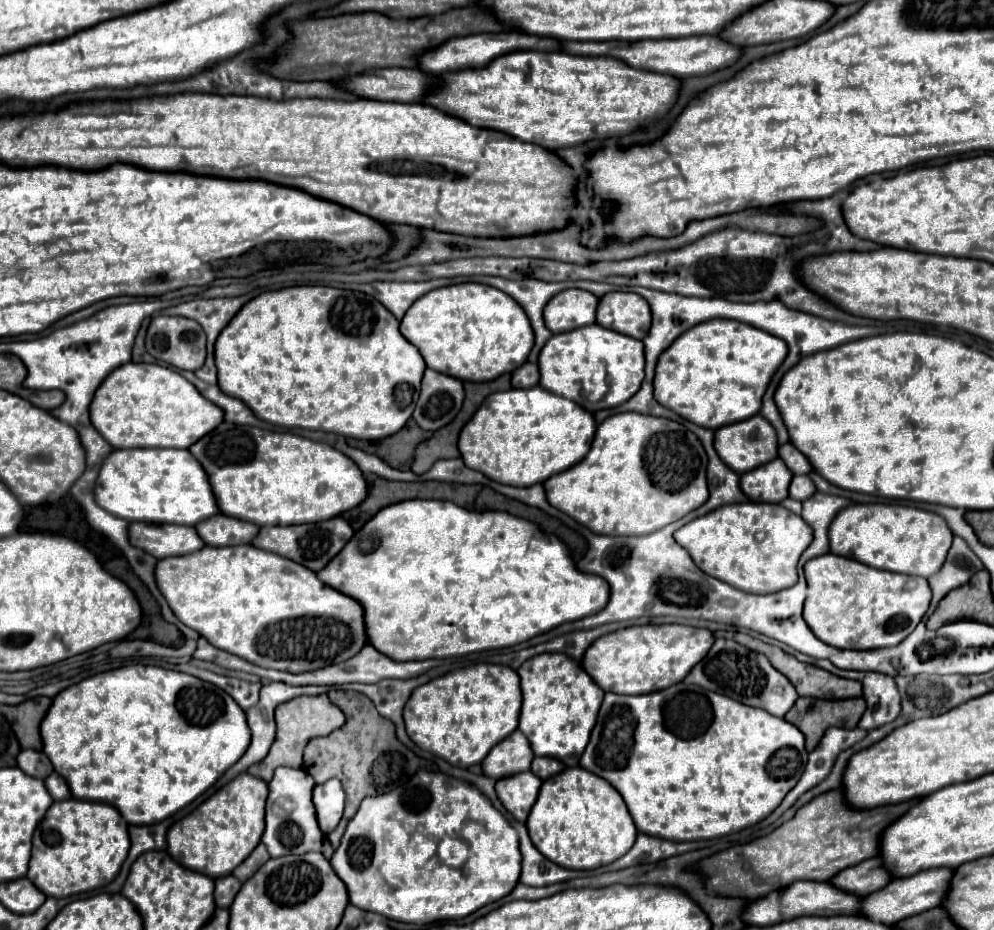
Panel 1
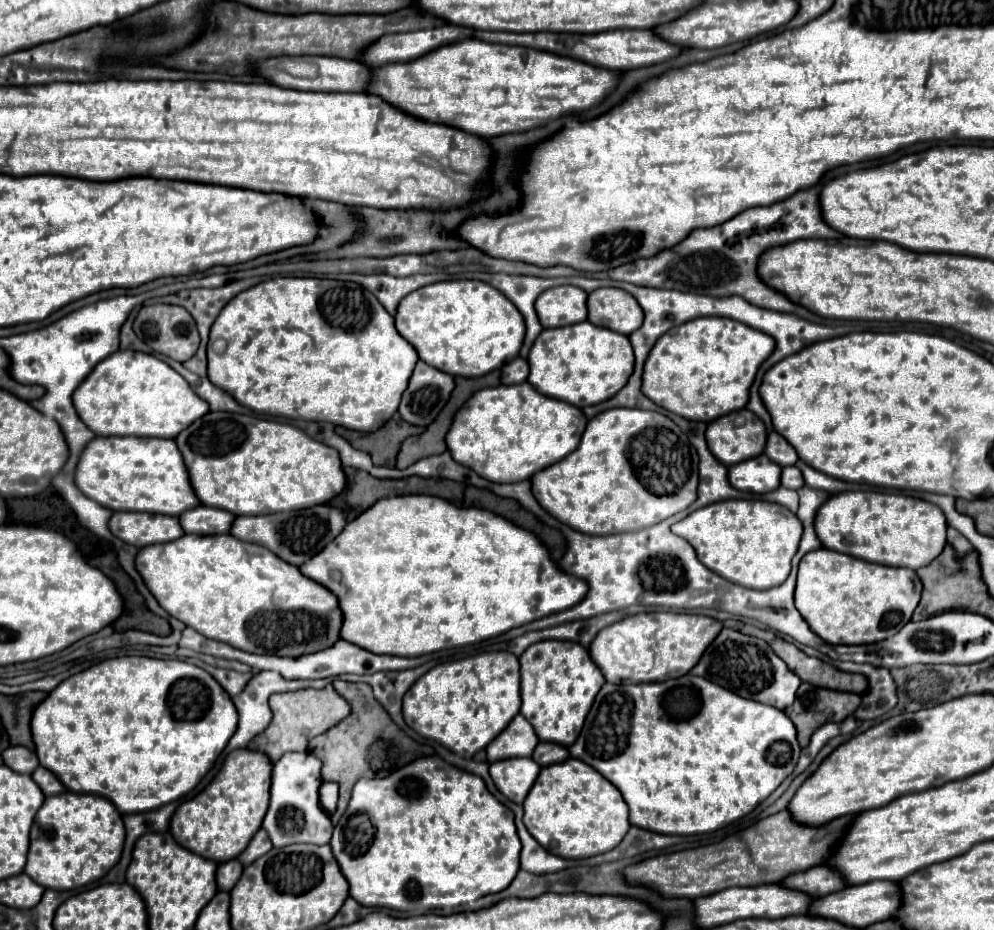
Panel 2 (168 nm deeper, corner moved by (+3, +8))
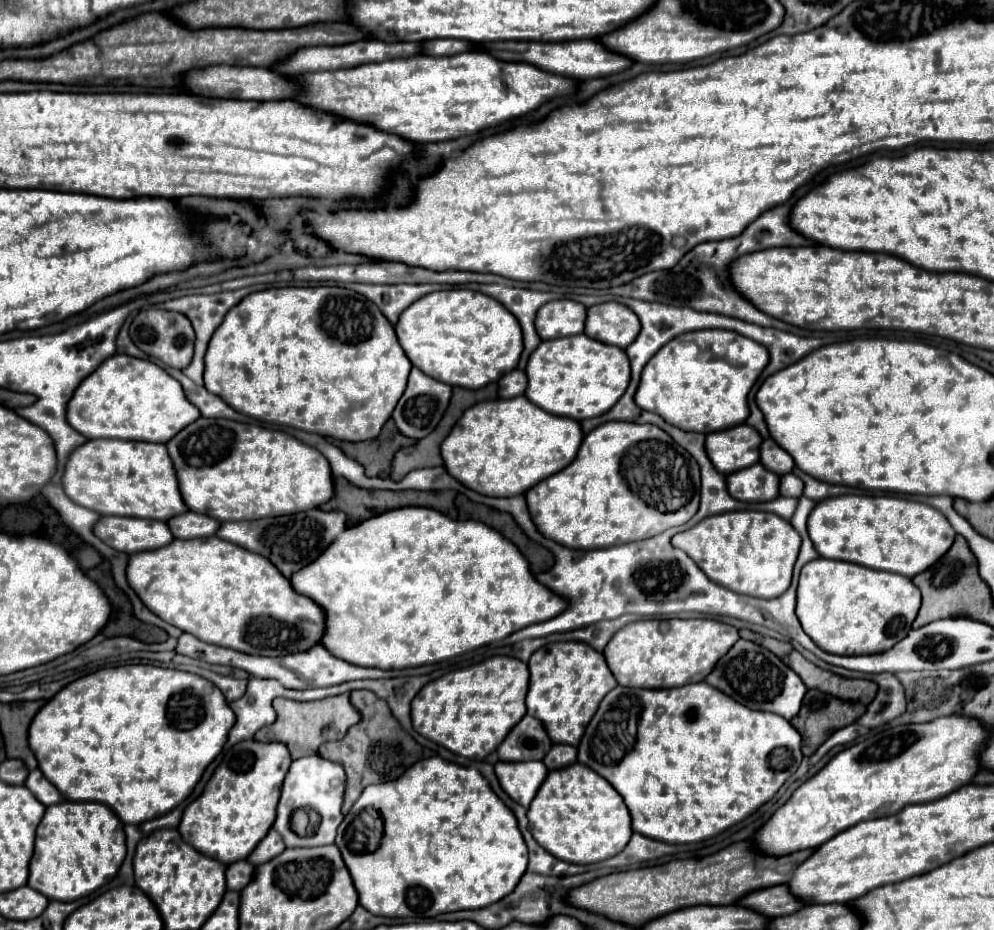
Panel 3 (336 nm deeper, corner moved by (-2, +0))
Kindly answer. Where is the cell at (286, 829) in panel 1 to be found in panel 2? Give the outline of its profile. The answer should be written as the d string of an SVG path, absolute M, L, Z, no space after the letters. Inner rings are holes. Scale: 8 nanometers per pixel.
M288 752L276 764L272 772L272 798L270 808L264 816L262 828L268 832L276 848L306 842L306 844L328 844L332 836L332 822L324 808L320 808L318 788L322 784L320 776L322 762L310 752Z

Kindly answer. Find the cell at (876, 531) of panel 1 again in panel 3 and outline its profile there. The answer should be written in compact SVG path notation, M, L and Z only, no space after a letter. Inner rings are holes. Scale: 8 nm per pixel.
M835 496L821 500L807 520L809 536L823 558L855 562L913 578L927 570L949 550L955 530L947 518L929 504L895 496Z

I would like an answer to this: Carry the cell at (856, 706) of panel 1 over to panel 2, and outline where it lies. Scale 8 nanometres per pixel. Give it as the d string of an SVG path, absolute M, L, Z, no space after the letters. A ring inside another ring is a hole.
M804 682L798 688L796 702L786 710L798 730L798 744L804 748L810 736L826 722L842 722L860 706L860 696L852 692L836 692L816 688Z

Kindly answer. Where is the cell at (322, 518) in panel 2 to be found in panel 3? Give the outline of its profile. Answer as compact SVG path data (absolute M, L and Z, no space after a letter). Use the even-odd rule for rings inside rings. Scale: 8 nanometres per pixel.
M313 508L307 512L279 518L261 518L253 522L223 522L221 528L217 530L217 536L245 550L265 556L281 570L283 576L291 578L297 570L315 562L335 542L335 538L347 528L345 520L347 518L343 512L325 512Z

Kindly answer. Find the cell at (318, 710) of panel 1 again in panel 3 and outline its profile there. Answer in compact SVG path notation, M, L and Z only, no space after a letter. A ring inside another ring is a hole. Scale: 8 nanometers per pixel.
M339 694L333 698L323 698L323 700L313 700L313 702L295 702L295 700L287 700L287 698L275 698L273 708L277 712L275 724L261 728L255 734L255 740L285 744L289 748L293 760L317 754L317 748L323 742L341 740L345 736L345 732L361 720L361 714L349 702L349 694Z

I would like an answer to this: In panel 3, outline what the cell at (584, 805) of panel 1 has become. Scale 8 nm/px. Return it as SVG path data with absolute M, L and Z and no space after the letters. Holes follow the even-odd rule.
M579 762L547 774L545 782L541 784L537 796L533 798L533 802L529 806L527 816L529 816L529 830L531 830L533 838L541 846L545 846L545 850L549 850L549 854L553 854L565 862L571 862L571 864L593 864L593 862L607 860L607 858L619 854L627 846L627 842L633 834L629 808L625 806L623 798L613 790L613 786L609 786L609 782L605 782L605 778L601 778L597 772L589 770L587 766L583 766Z

